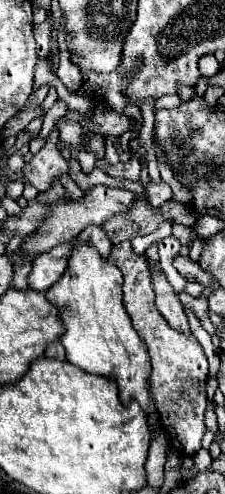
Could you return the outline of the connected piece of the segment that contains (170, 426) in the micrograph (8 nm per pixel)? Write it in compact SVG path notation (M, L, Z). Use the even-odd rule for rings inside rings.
M130 242L112 246L112 254L108 256L108 262L116 264L124 274L124 308L132 318L134 330L140 334L140 338L146 342L146 348L148 348L150 392L152 392L154 406L160 414L162 428L168 436L168 442L180 454L194 456L200 450L200 442L206 432L206 426L204 426L206 376L208 376L206 354L192 334L184 334L170 328L164 316L156 310L146 258L134 254L130 248Z

